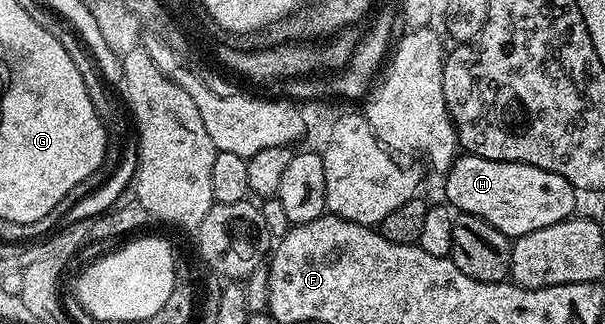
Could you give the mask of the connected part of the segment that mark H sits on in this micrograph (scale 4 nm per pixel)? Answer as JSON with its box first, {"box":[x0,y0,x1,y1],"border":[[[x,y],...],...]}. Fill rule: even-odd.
{"box":[444,153,579,237],"border":[[[468,153],[453,160],[444,179],[450,208],[479,217],[510,237],[529,235],[547,225],[560,225],[576,212],[573,210],[579,198],[577,188],[570,185],[567,177],[559,177],[559,173],[526,163],[500,163]]]}

